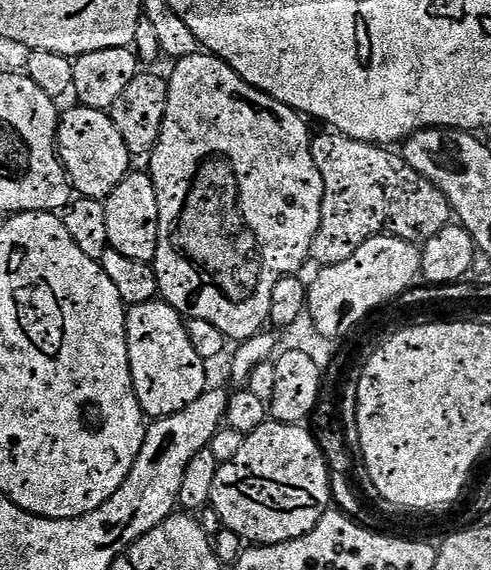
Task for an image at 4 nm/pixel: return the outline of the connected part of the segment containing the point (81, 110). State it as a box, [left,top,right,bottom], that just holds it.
[58,104,132,200]

